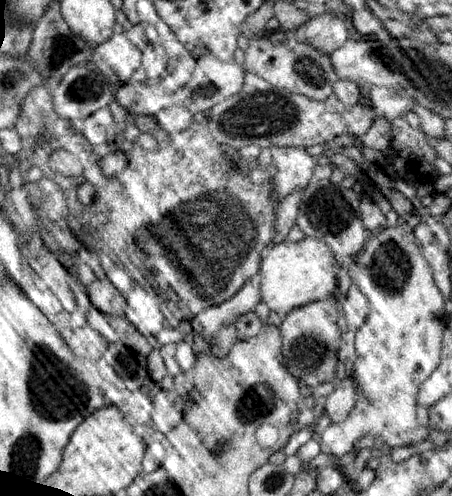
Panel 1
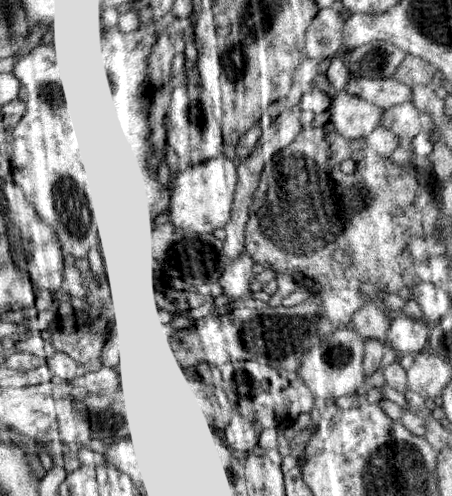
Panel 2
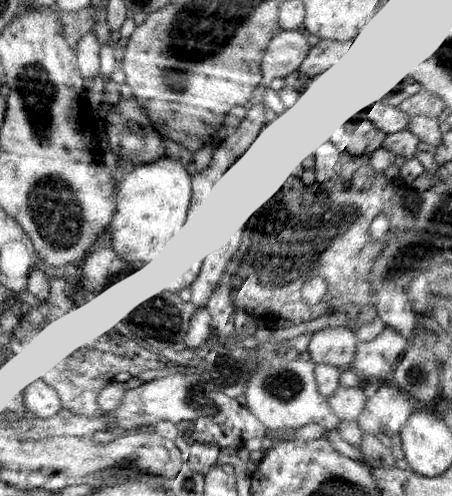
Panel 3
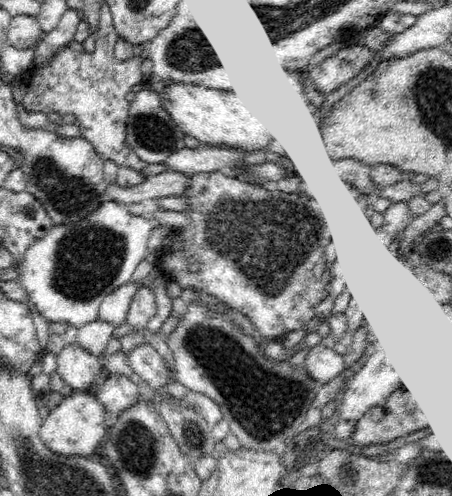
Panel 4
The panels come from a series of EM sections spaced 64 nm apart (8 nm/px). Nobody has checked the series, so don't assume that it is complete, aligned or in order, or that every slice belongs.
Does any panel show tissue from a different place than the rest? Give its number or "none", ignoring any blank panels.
none

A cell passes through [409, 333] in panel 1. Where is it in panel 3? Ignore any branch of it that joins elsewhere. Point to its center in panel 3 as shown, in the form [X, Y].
[44, 172]

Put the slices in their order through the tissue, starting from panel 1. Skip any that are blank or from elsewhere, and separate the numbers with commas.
1, 2, 3, 4

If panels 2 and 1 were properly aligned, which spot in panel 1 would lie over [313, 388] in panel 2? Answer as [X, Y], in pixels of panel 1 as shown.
[241, 60]

